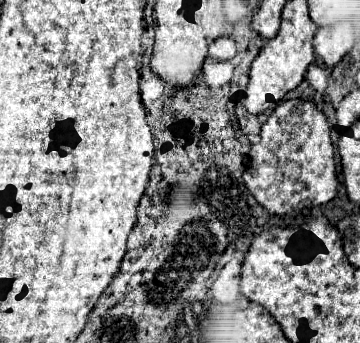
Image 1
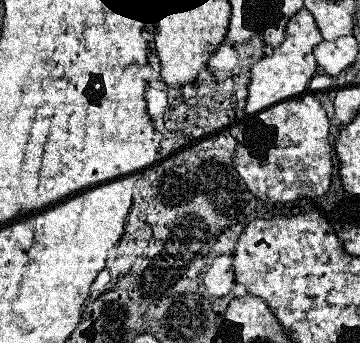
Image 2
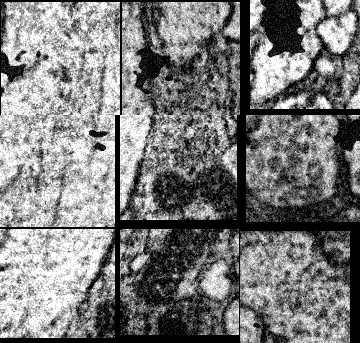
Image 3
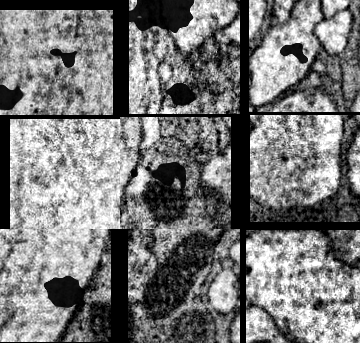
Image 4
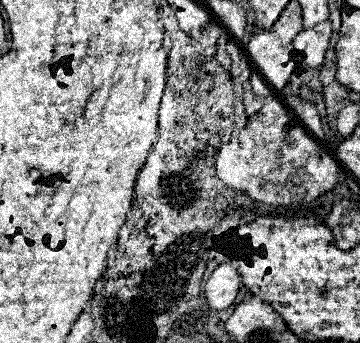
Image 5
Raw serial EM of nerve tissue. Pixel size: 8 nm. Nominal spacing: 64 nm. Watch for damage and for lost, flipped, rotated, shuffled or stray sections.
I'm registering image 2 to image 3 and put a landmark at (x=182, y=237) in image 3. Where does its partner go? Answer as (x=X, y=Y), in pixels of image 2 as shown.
(x=180, y=236)

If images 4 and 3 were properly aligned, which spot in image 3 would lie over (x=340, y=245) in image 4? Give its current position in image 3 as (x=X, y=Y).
(x=325, y=245)

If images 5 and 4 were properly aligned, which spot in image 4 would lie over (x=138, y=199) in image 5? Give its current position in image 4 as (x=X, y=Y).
(x=124, y=207)

